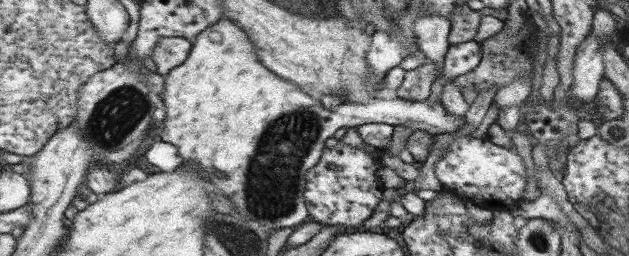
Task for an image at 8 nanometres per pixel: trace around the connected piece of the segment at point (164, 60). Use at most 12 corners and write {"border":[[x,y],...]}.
{"border":[[162,39],[153,57],[167,76],[188,61],[195,41]]}

